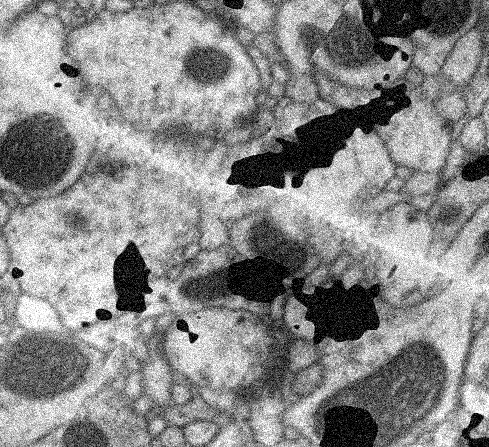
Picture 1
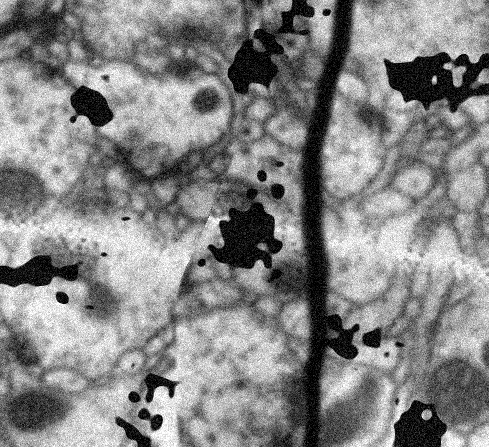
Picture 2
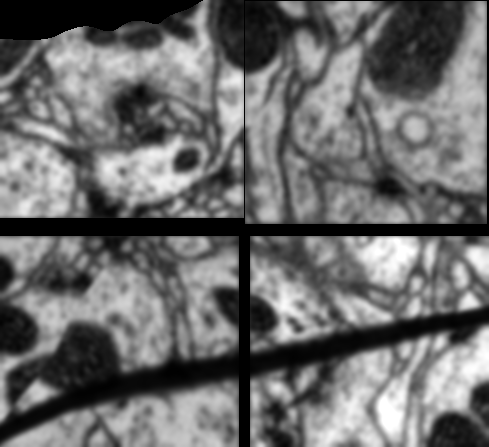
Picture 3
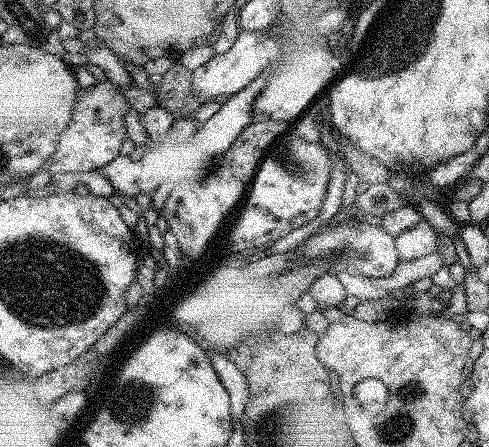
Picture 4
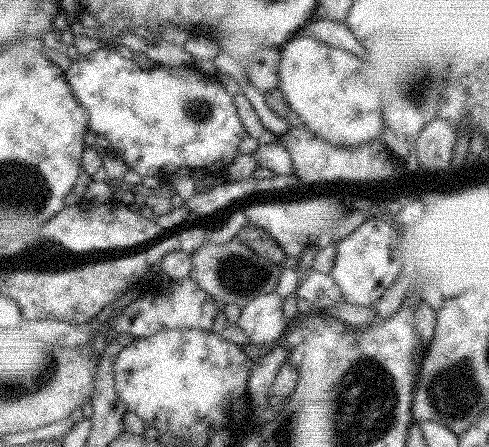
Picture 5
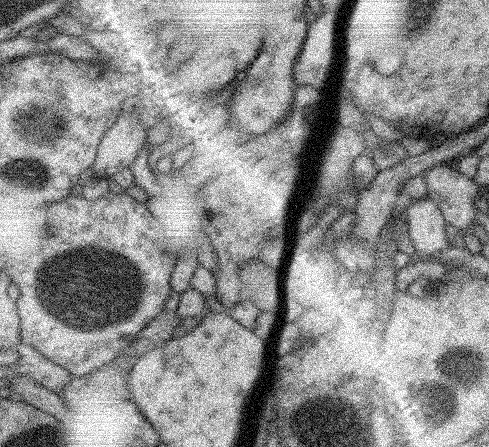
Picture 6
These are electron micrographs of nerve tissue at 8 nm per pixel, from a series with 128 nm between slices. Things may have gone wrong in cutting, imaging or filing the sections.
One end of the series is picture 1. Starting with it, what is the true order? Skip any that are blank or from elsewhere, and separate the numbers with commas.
1, 5, 2, 3, 6, 4

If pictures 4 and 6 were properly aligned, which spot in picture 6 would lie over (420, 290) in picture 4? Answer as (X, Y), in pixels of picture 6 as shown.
(443, 252)

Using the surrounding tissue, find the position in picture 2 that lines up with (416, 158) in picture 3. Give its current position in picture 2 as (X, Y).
(382, 77)

